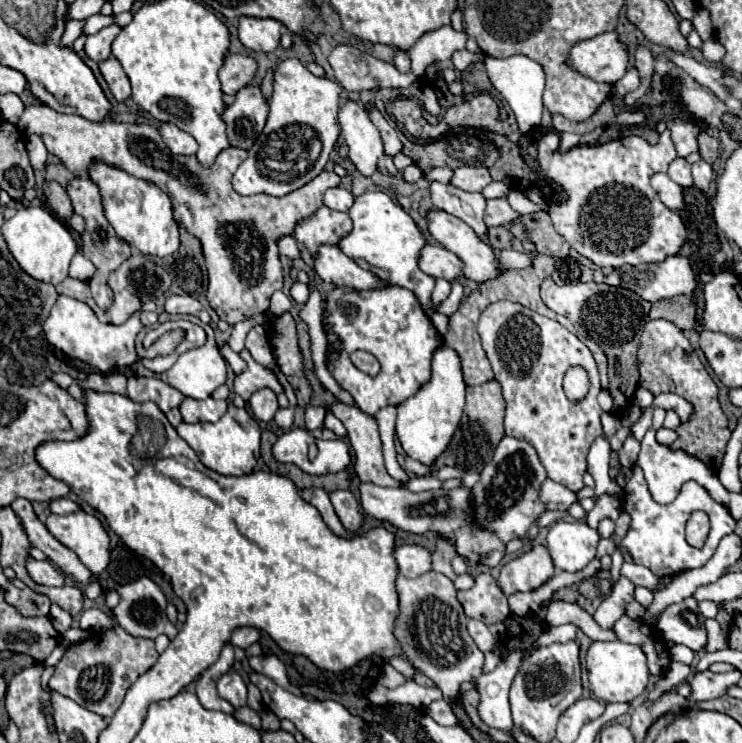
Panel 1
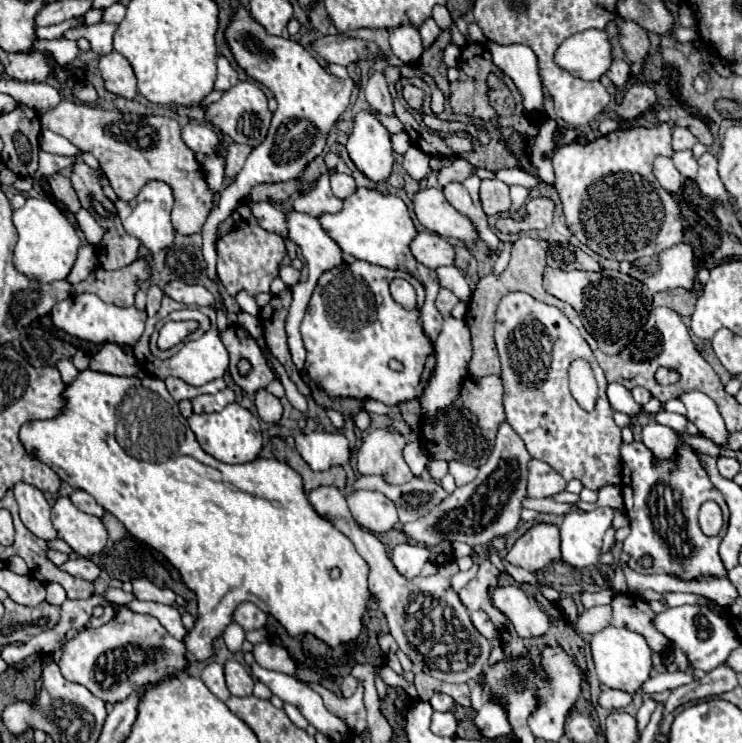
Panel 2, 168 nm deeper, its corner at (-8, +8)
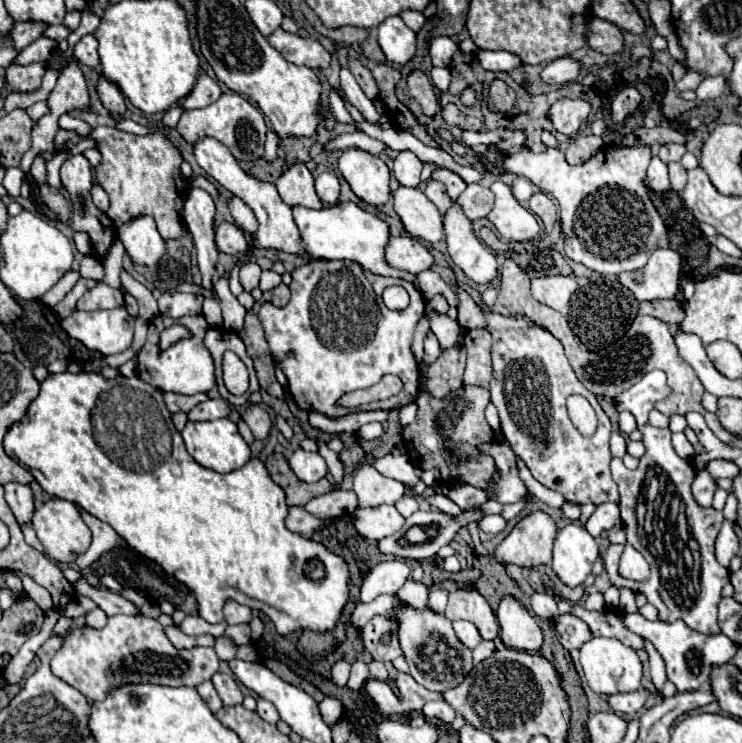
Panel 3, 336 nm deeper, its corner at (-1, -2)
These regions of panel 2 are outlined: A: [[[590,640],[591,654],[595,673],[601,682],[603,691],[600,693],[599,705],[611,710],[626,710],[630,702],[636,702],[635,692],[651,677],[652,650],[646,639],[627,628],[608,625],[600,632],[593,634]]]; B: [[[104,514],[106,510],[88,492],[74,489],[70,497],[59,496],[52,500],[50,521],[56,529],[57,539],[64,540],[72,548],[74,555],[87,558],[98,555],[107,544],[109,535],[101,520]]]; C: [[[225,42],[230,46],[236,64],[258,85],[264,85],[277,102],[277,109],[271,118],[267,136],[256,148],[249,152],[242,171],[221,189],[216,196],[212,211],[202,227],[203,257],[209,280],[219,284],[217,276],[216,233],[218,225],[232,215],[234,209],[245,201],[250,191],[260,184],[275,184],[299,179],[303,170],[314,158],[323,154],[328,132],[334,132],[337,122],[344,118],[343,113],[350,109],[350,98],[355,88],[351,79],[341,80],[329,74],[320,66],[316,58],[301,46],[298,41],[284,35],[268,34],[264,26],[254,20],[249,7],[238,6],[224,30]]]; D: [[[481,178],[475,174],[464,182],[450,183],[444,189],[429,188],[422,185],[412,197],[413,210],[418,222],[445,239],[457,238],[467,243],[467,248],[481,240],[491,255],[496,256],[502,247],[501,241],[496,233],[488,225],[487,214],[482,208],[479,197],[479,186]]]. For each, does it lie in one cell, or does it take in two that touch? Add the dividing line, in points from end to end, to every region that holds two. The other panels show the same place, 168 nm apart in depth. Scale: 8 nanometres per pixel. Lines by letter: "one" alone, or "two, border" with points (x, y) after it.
A: two, border (603, 688), (606, 686), (623, 689), (633, 695)
B: two, border (70, 497), (69, 499), (80, 509), (100, 518)
C: one
D: two, border (443, 189), (443, 195), (471, 222), (479, 239)

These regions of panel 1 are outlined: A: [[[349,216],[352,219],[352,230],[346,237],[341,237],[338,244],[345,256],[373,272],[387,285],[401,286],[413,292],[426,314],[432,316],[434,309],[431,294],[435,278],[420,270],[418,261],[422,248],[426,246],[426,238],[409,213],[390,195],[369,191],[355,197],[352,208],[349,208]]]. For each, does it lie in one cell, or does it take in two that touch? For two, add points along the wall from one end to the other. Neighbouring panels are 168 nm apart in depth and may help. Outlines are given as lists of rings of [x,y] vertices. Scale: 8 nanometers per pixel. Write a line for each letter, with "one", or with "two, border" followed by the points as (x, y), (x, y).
A: one

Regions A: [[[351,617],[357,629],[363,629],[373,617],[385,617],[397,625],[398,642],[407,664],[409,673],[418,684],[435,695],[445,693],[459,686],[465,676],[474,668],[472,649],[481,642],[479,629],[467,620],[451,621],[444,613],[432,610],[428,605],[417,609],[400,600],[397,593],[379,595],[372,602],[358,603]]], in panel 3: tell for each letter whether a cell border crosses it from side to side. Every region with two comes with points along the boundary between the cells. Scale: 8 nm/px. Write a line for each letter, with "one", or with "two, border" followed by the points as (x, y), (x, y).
A: two, border (452, 621), (454, 633), (471, 649)

